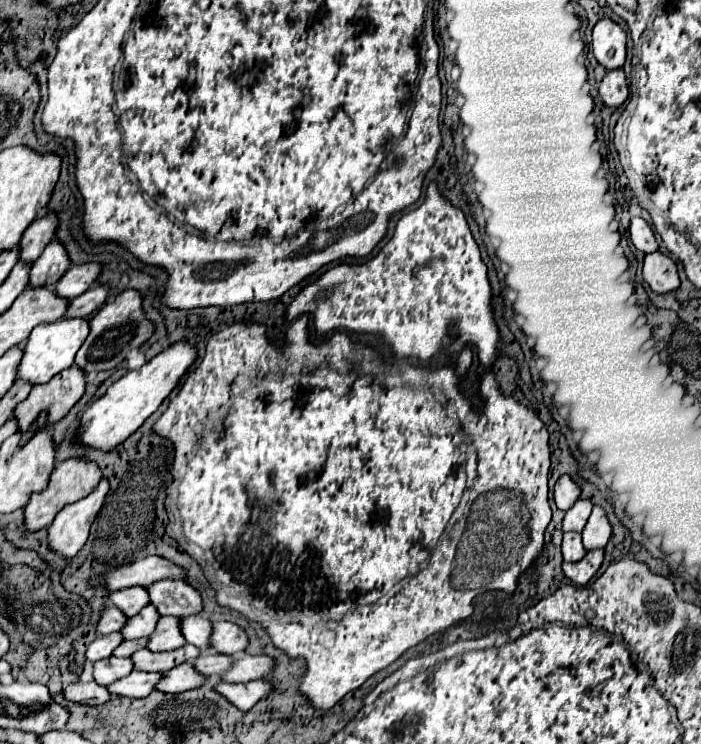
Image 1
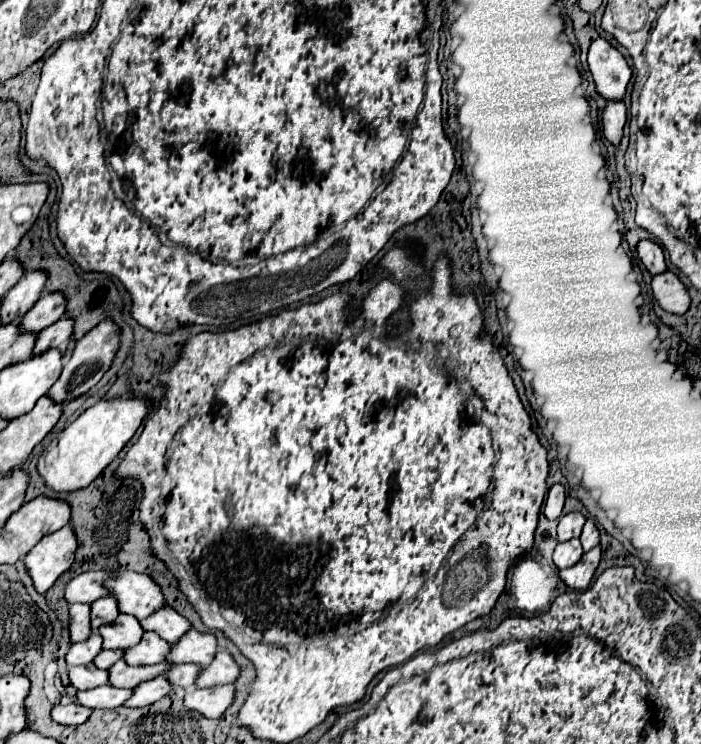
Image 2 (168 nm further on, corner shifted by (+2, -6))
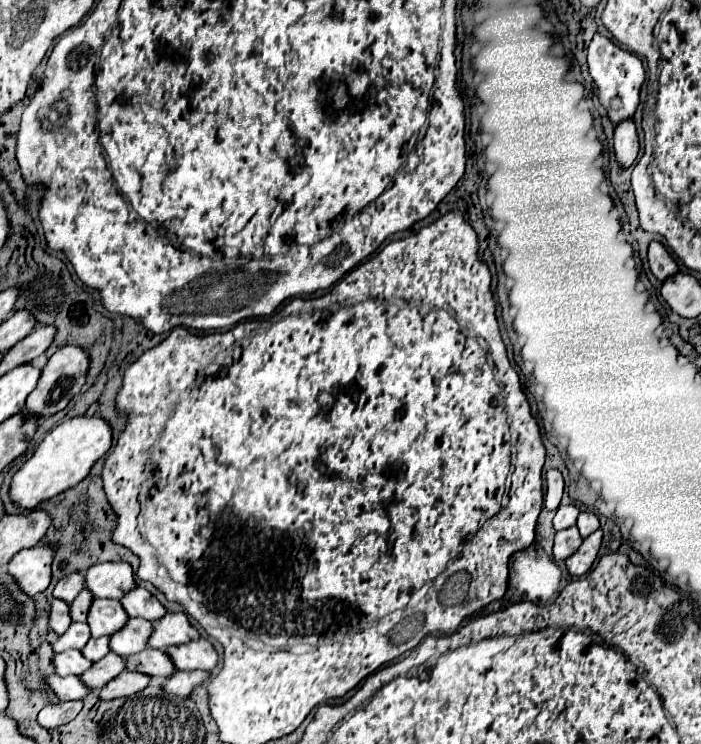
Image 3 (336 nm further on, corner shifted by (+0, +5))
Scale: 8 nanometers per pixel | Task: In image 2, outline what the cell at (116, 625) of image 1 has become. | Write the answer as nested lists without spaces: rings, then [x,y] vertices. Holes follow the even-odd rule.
[[[68,604],[70,612],[70,642],[82,642],[90,636],[90,606],[88,604]]]

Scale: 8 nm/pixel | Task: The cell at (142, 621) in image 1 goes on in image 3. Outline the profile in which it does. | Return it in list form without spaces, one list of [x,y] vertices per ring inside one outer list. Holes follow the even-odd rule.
[[[96,599],[92,603],[92,609],[88,613],[88,625],[92,631],[92,637],[102,635],[114,635],[128,623],[128,613],[124,611],[120,601],[112,599]]]

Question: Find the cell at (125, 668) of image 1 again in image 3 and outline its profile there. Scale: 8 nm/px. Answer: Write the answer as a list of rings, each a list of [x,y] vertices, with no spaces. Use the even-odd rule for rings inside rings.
[[[70,649],[64,653],[56,653],[54,665],[56,665],[56,673],[60,677],[68,677],[68,675],[82,675],[84,671],[88,671],[92,667],[92,661],[88,661],[80,651]]]

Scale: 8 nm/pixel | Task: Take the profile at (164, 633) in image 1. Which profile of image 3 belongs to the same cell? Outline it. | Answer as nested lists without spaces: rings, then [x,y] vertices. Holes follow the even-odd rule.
[[[130,619],[128,625],[124,629],[120,629],[120,633],[114,633],[110,637],[110,649],[120,657],[140,653],[142,649],[148,647],[148,639],[150,639],[152,631],[154,631],[154,625],[150,621]]]

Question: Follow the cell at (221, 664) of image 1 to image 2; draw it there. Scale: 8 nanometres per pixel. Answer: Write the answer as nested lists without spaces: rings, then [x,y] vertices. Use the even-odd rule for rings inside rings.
[[[180,664],[180,666],[170,668],[170,672],[166,672],[166,678],[172,682],[172,688],[174,686],[180,686],[180,688],[186,690],[186,688],[194,686],[194,678],[196,678],[198,672],[200,672],[200,666]]]

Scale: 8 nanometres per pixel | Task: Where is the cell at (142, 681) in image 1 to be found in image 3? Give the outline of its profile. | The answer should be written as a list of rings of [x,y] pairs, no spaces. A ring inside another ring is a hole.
[[[48,675],[46,685],[58,693],[62,701],[72,701],[72,699],[84,699],[90,693],[90,687],[80,679],[80,677],[58,677],[58,675]]]

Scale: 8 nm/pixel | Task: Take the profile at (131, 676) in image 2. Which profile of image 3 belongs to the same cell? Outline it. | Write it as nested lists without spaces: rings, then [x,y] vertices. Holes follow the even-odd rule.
[[[108,653],[104,659],[96,661],[92,665],[92,669],[88,669],[88,673],[82,673],[80,679],[86,685],[92,685],[92,689],[102,689],[106,683],[110,683],[122,671],[126,671],[126,661],[116,653]]]

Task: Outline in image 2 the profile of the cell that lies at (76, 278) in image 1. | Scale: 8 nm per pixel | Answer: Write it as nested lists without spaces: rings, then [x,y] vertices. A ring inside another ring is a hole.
[[[46,292],[20,320],[20,324],[18,324],[20,334],[42,332],[50,324],[54,324],[58,318],[62,318],[64,310],[66,310],[66,300],[60,296],[60,292],[56,292],[56,294]]]

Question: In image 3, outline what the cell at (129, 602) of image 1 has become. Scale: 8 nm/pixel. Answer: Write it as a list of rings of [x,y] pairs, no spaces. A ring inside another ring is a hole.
[[[82,589],[82,591],[80,591],[80,595],[76,597],[76,601],[72,601],[70,604],[70,615],[72,617],[72,621],[86,621],[92,601],[94,601],[92,591]]]

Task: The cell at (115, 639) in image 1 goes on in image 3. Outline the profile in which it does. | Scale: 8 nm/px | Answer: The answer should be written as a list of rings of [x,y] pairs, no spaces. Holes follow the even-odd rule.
[[[72,623],[70,629],[54,643],[54,651],[66,651],[66,649],[82,649],[90,641],[90,627],[86,623]]]

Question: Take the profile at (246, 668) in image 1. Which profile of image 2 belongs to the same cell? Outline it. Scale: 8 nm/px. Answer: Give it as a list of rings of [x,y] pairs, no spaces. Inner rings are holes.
[[[218,650],[212,664],[204,666],[196,678],[198,688],[232,684],[238,678],[238,666],[226,650]]]

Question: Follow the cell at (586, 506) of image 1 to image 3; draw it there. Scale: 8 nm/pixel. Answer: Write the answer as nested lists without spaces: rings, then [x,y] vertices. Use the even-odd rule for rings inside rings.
[[[576,505],[558,507],[558,511],[554,515],[554,529],[562,531],[562,529],[568,529],[568,527],[574,527],[576,519],[578,519],[578,513],[580,513],[580,509]]]

